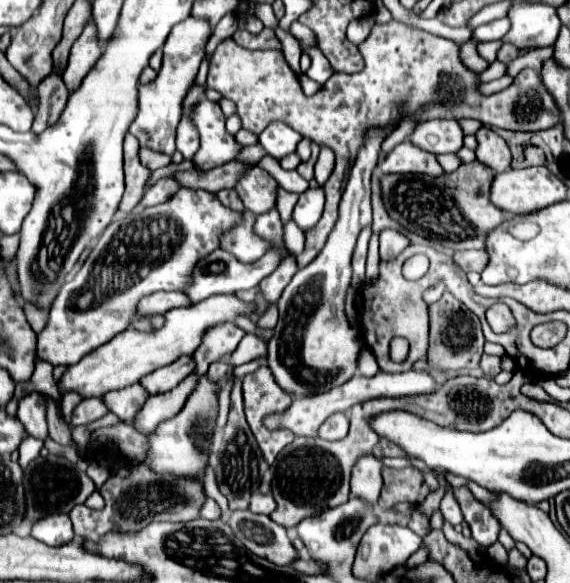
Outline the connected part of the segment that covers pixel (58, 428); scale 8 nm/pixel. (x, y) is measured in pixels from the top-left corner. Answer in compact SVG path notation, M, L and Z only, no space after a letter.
M48 398L48 430L52 440L56 440L62 446L70 446L72 444L72 432L70 426L66 426L60 418L58 418L58 410L56 404L52 402L52 398Z

